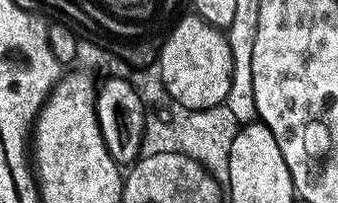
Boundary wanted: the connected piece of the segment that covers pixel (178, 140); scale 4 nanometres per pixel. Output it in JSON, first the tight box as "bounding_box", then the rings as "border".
{"bounding_box":[130,67,240,186],"border":[[[156,67],[136,70],[130,73],[131,83],[141,96],[144,105],[154,108],[155,105],[166,110],[164,114],[148,113],[146,131],[143,133],[142,153],[181,153],[201,163],[221,186],[229,180],[229,151],[230,145],[238,132],[240,123],[233,112],[229,111],[226,103],[214,105],[213,108],[187,109],[183,105],[172,102]]]}

